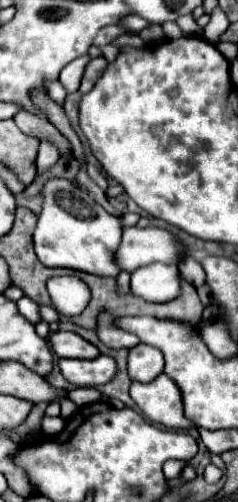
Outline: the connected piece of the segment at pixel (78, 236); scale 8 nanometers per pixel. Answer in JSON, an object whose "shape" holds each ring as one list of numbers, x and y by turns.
{"shape":[[62,177,48,179,40,191,40,197,42,213,34,231,34,249,38,259,46,267,68,267,100,277,116,277,118,267,114,265,112,255,120,245,120,219,110,215,102,205,98,205,86,189]]}

